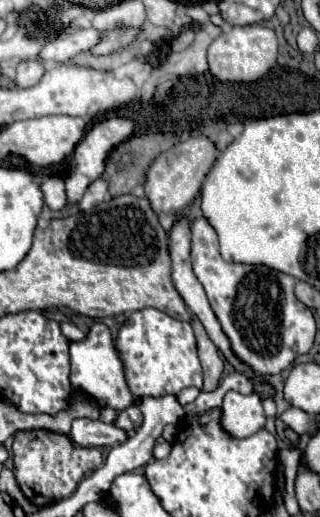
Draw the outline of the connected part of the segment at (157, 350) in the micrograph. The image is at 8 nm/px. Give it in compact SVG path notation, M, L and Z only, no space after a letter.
M155 308L137 310L119 330L115 346L125 368L127 386L139 398L159 396L165 392L179 394L187 386L203 386L203 370L197 358L195 336L191 324L185 320L175 320Z

